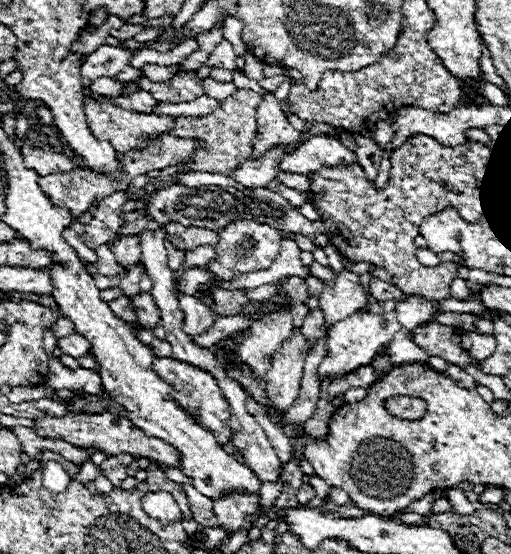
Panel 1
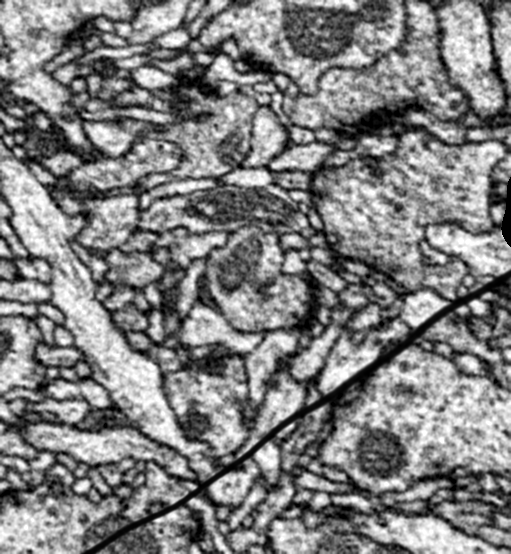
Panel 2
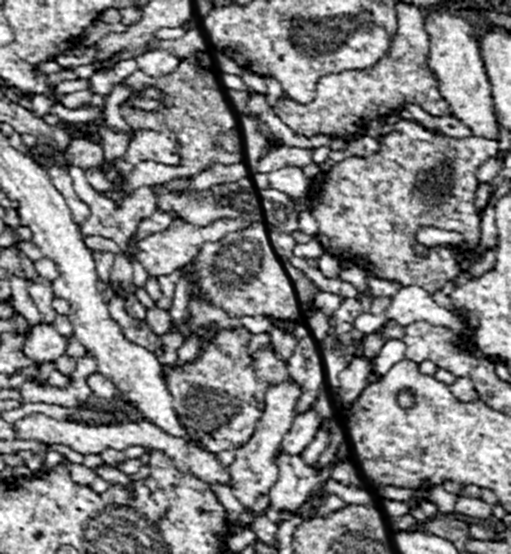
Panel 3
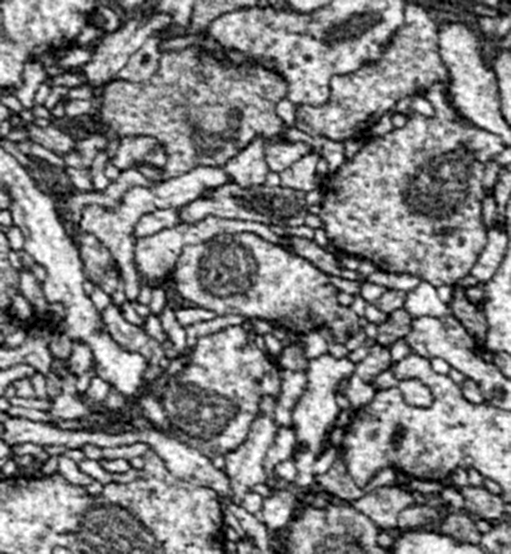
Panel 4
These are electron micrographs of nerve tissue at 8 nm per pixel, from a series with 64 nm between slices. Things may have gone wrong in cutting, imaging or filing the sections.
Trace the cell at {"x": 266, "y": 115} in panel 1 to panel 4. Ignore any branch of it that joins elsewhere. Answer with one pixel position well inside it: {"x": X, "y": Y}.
{"x": 249, "y": 168}

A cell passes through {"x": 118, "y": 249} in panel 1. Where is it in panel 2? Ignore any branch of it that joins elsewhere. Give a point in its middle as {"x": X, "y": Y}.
{"x": 139, "y": 243}

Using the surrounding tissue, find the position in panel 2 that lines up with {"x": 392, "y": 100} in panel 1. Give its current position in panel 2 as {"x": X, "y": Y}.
{"x": 392, "y": 101}

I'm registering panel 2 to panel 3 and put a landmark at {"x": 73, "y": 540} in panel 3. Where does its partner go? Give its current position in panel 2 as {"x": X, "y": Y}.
{"x": 72, "y": 552}

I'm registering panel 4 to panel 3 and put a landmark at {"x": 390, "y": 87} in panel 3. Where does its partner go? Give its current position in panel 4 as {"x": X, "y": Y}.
{"x": 400, "y": 84}

